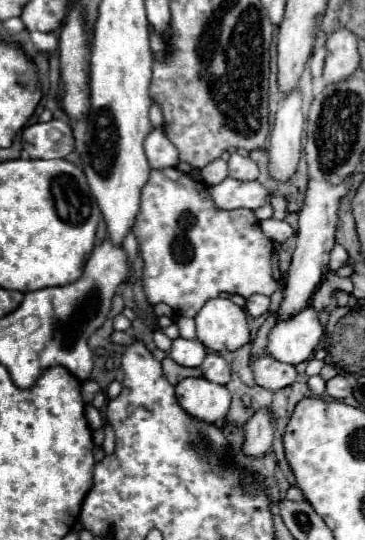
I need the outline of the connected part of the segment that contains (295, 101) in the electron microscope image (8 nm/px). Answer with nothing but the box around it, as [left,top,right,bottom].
[269,90,305,180]

